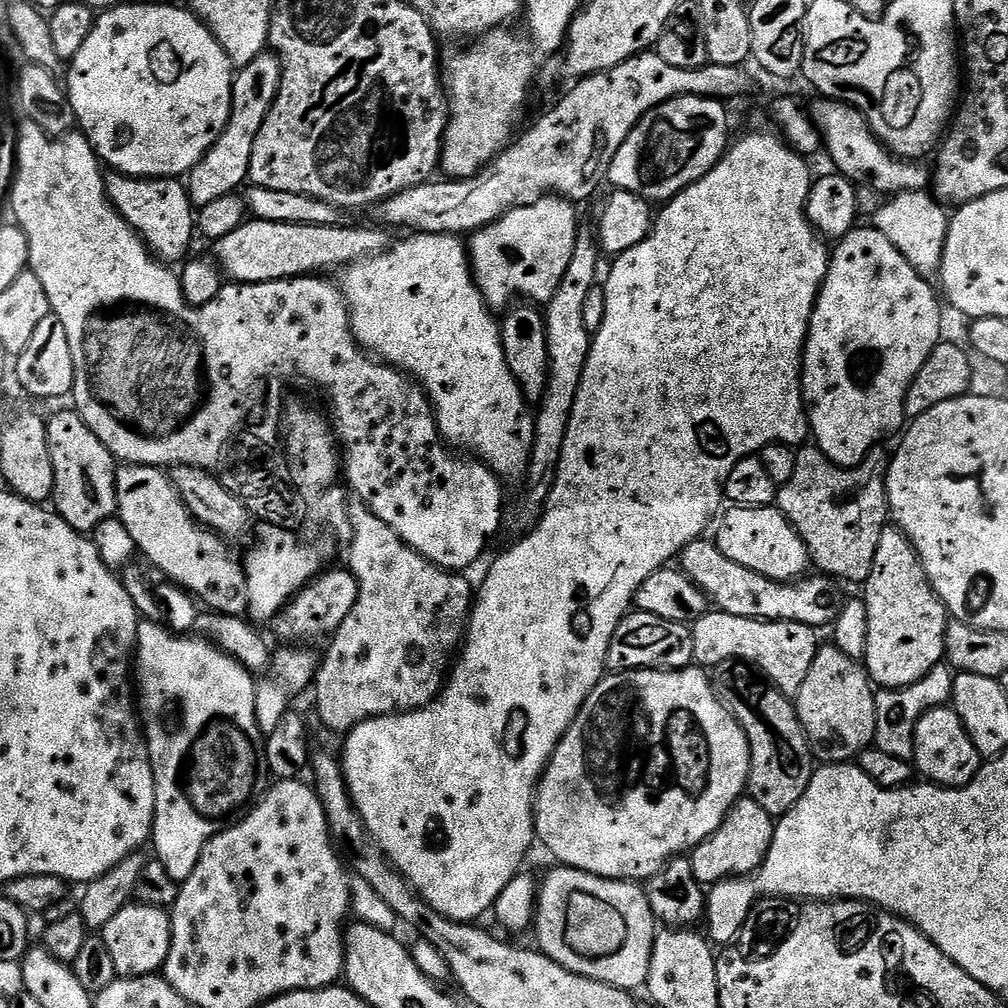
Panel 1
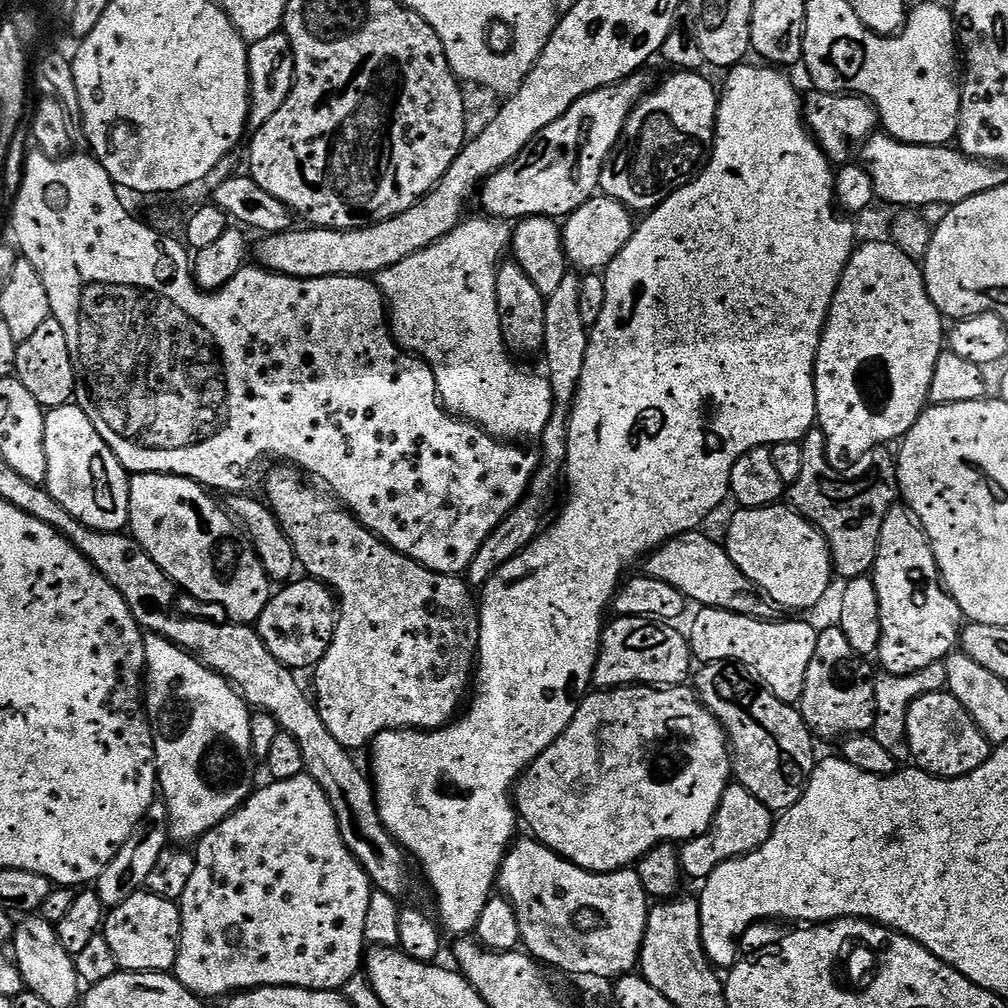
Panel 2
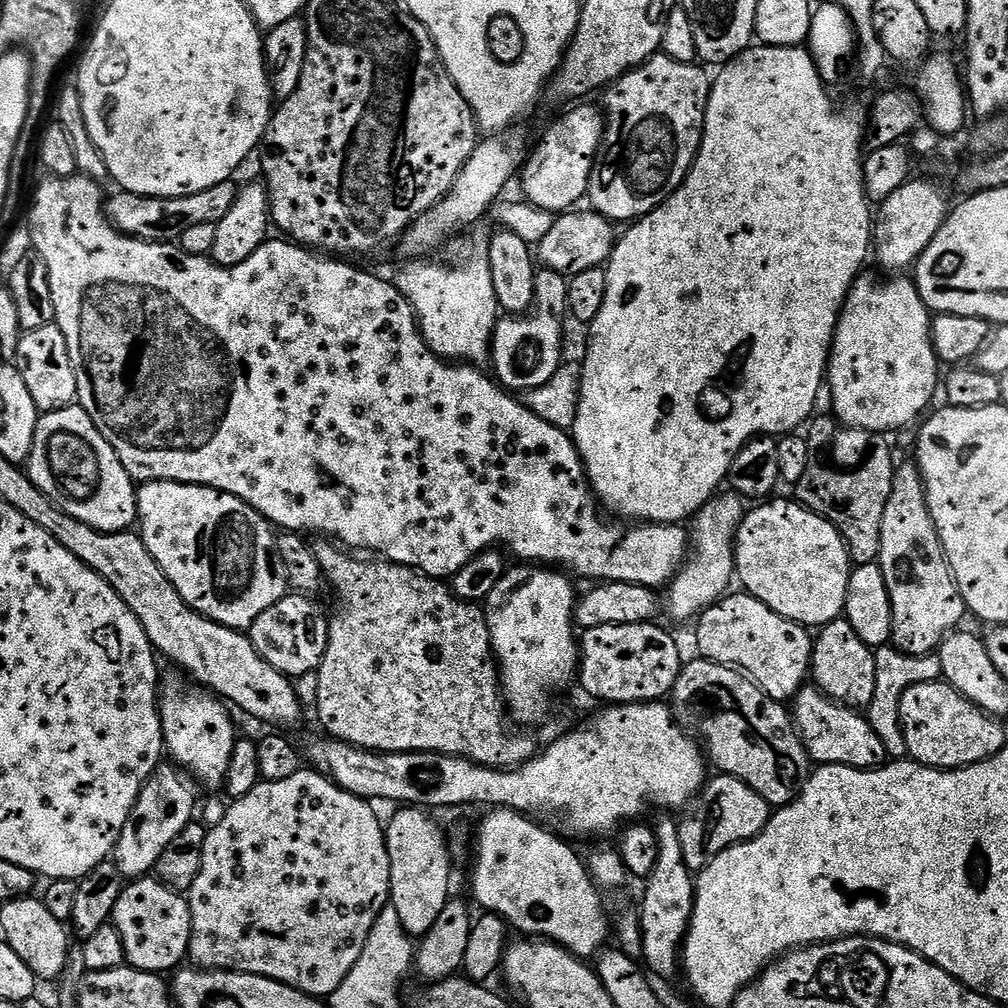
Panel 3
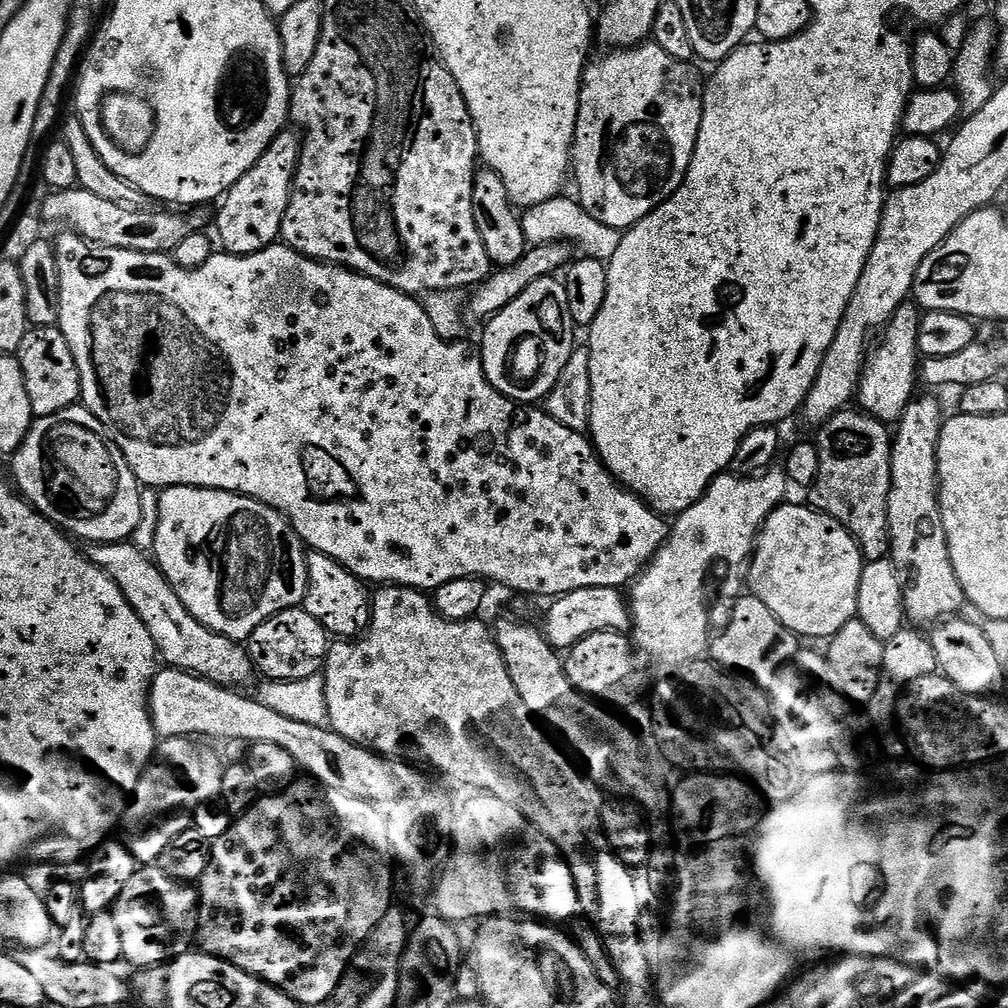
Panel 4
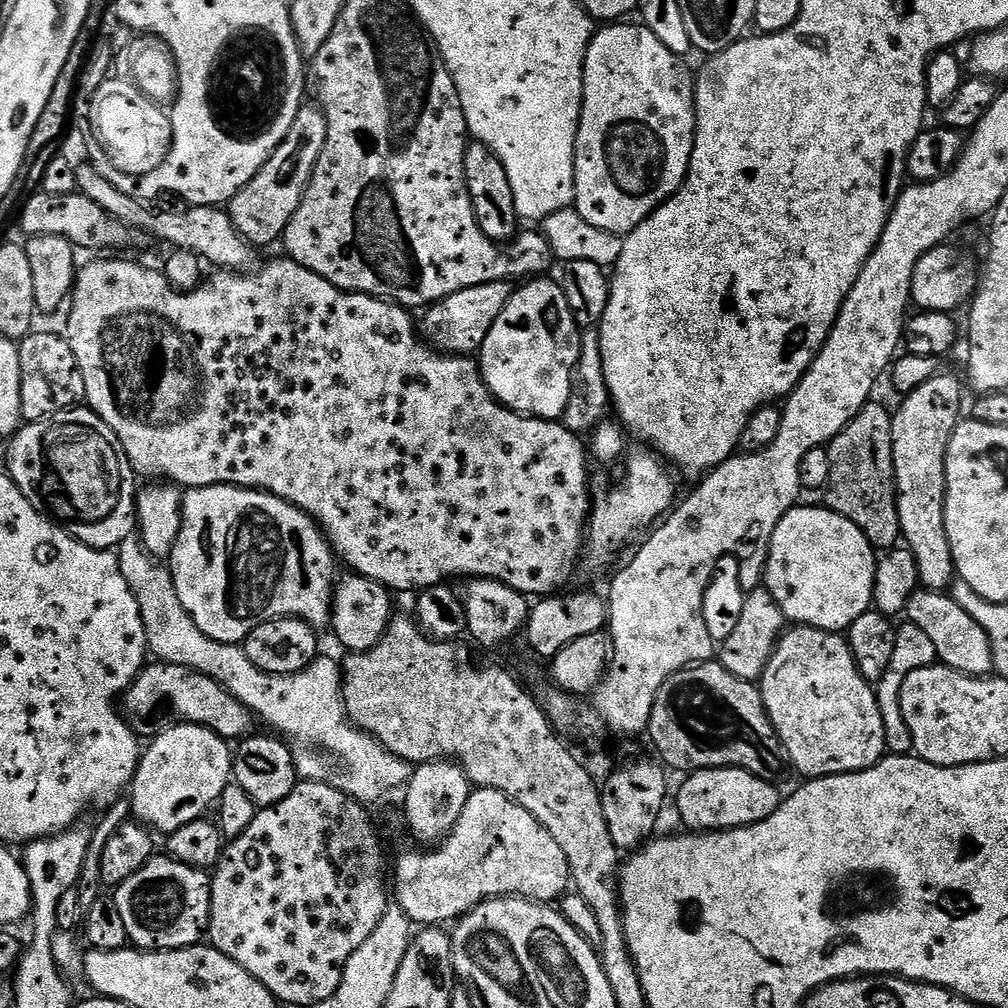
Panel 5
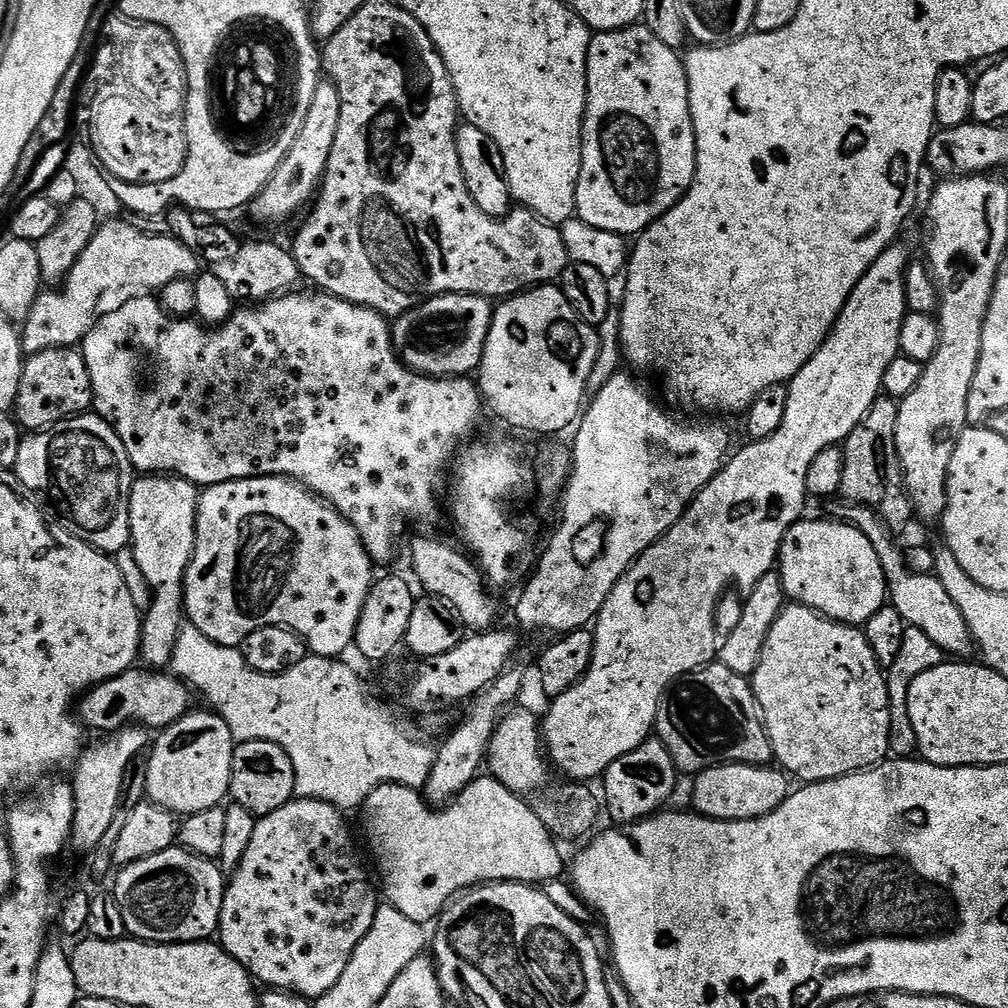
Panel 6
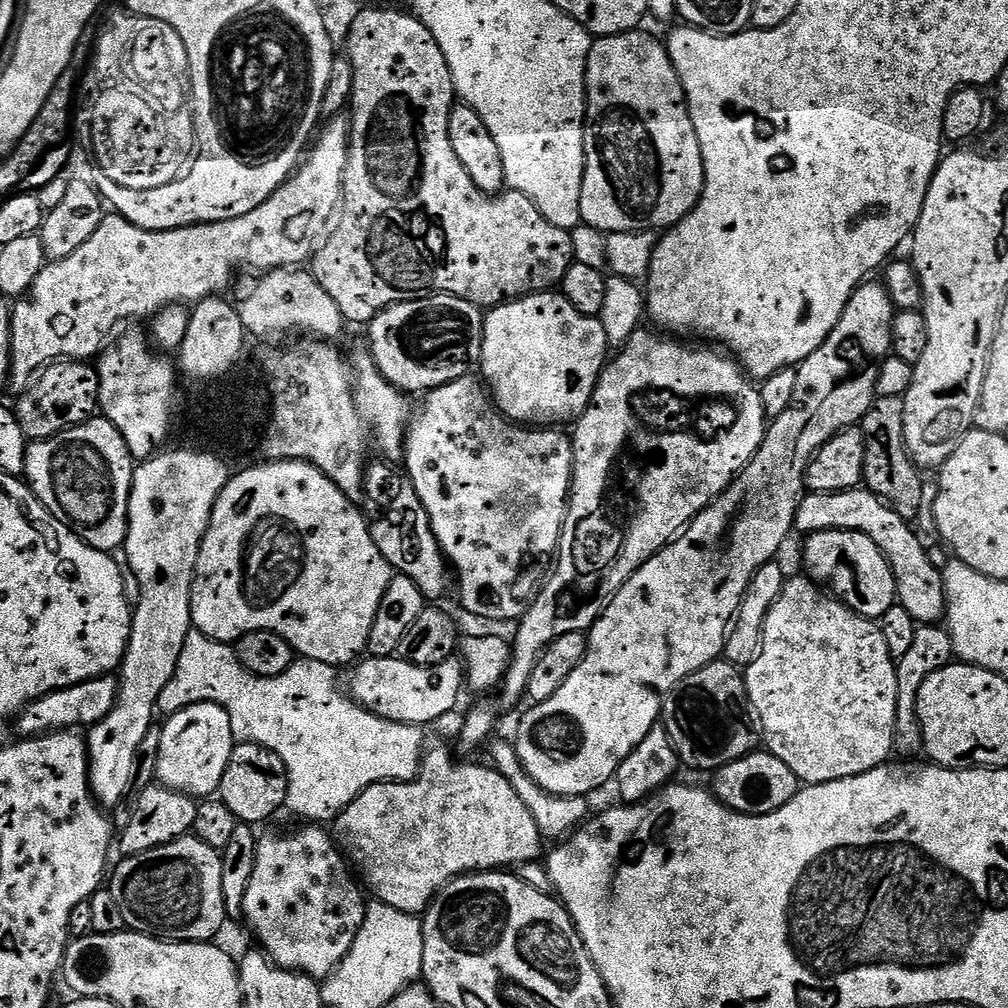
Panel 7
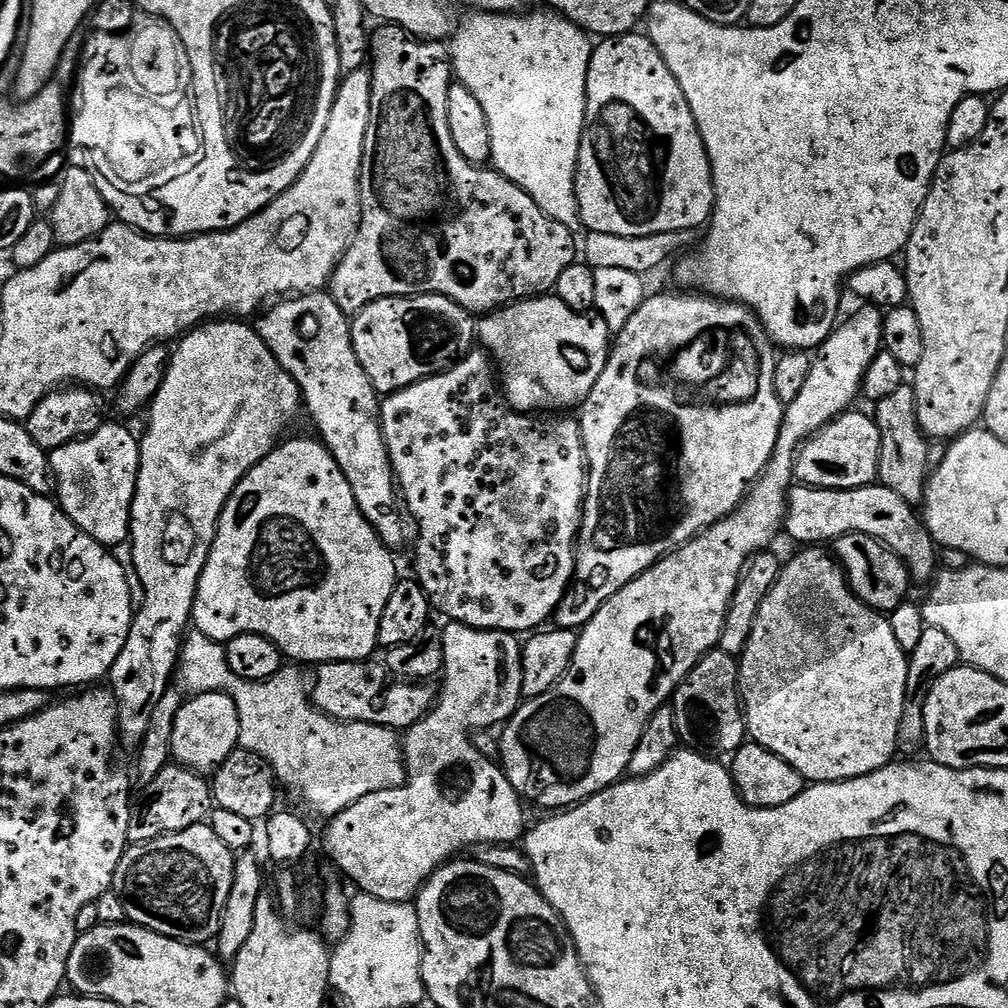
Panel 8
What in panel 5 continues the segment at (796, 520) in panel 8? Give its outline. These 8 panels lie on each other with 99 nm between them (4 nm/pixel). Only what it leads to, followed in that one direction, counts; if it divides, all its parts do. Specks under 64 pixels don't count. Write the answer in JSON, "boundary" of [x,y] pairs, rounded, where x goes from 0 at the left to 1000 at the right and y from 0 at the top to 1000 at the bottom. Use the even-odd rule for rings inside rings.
{"boundary":[[[933,585],[908,586],[901,595],[899,615],[907,621],[915,621],[916,627],[927,636],[929,654],[937,662],[957,667],[959,671],[979,671],[985,666],[982,633],[978,633],[978,625],[974,625],[974,621],[970,621],[970,617],[966,617],[966,613],[962,613],[962,609],[958,609],[958,605],[954,605],[943,590]]]}

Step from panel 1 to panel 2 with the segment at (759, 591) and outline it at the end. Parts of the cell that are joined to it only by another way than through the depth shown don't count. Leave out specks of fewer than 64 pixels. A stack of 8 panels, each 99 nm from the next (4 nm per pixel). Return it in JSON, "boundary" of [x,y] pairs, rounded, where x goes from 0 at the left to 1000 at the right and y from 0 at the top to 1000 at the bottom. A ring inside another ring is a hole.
{"boundary":[[[694,526],[682,528],[676,532],[670,532],[667,536],[662,536],[656,544],[651,545],[642,553],[642,570],[653,573],[653,577],[661,577],[661,581],[669,581],[669,585],[676,587],[680,596],[687,598],[688,595],[694,603],[711,603],[712,605],[724,605],[728,609],[737,611],[753,612],[756,591],[750,580],[744,577],[744,573],[740,573],[740,569],[736,569],[736,565],[732,565],[732,562],[728,562],[721,543],[715,537],[713,540],[712,537],[705,536],[696,529],[697,527]]]}

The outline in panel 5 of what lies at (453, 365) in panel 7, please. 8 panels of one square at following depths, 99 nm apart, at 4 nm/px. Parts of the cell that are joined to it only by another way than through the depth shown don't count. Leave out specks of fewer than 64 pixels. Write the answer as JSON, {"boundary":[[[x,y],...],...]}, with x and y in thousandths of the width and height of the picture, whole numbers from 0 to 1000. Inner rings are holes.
{"boundary":[[[505,279],[482,280],[478,284],[466,284],[466,288],[454,288],[454,292],[446,292],[441,298],[428,303],[420,311],[419,329],[424,340],[434,349],[446,353],[468,353],[475,350],[482,339],[482,331],[486,331],[486,323],[494,319],[494,312],[498,312],[509,289]]]}

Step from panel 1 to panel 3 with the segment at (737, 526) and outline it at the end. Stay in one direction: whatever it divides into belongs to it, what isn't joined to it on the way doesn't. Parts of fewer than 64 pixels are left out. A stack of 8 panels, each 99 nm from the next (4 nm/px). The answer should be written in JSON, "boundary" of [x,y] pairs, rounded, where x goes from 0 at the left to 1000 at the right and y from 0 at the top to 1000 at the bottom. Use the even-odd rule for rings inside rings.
{"boundary":[[[789,495],[770,496],[751,499],[743,503],[730,528],[730,565],[728,568],[732,579],[743,591],[752,593],[768,609],[797,619],[806,625],[813,625],[817,620],[834,614],[837,611],[837,598],[840,591],[840,579],[847,564],[845,554],[841,550],[841,539],[835,530],[819,514],[811,508],[805,508]]]}

